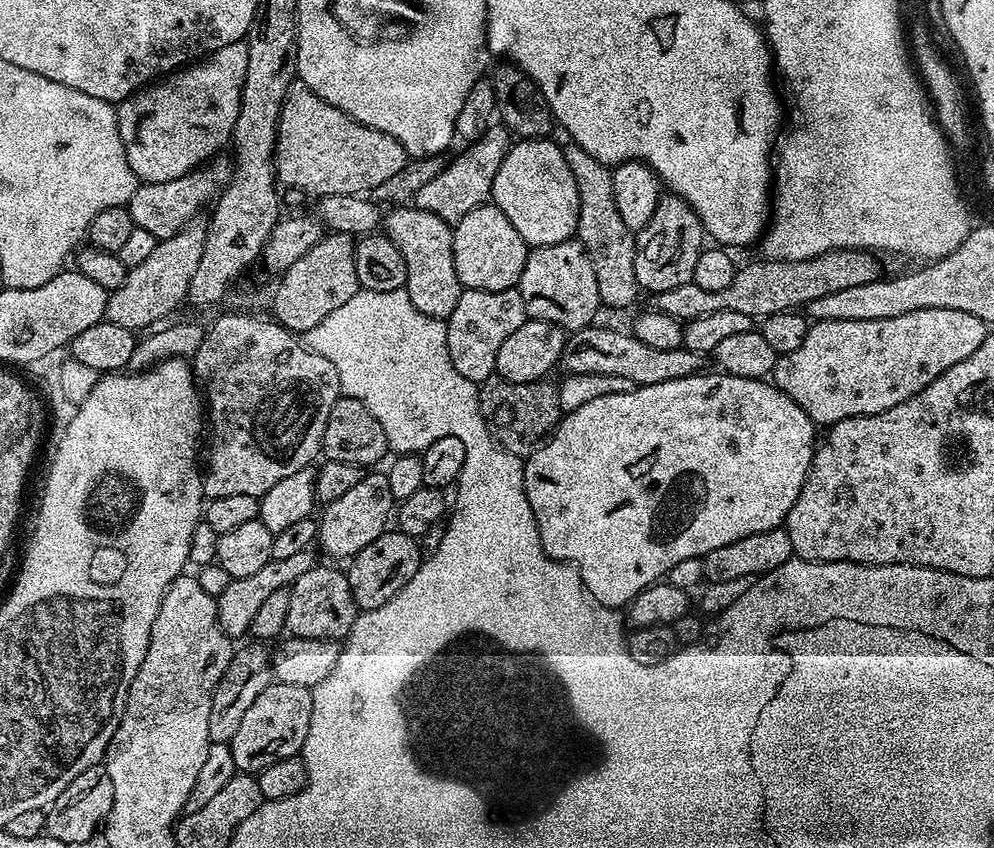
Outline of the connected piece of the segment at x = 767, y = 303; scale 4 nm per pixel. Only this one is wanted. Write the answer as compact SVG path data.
M836 248L809 260L766 260L757 258L749 264L741 263L734 274L734 282L726 290L702 290L697 284L674 286L674 290L655 293L655 311L665 312L675 320L687 322L714 310L738 310L753 318L763 318L791 312L807 306L814 298L846 290L846 286L866 286L866 282L881 279L880 264L875 255L858 248Z

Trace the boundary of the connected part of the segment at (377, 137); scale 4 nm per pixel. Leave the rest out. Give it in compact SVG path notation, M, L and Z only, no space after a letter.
M296 82L289 88L280 111L280 124L276 127L276 175L281 185L302 190L312 198L330 194L372 194L375 188L390 183L409 160L408 151L397 140L390 138L390 134L382 134L382 130L374 130L350 118L342 110L330 106L330 102L318 98L318 94L305 84Z

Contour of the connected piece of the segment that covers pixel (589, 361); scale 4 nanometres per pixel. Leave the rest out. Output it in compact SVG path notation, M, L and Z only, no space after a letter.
M580 328L565 339L558 365L561 373L574 374L610 374L613 378L630 378L636 385L654 386L658 382L674 382L674 378L695 376L701 371L705 357L683 346L674 350L657 350L638 342L631 331L619 332L616 328Z

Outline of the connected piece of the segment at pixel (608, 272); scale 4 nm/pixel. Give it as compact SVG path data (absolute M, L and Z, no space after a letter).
M571 142L563 145L566 166L578 182L578 226L576 236L580 245L590 254L594 266L594 278L598 278L598 294L601 305L607 308L628 308L641 295L642 289L634 278L634 258L636 257L636 238L622 222L618 206L614 206L614 186L612 168L598 162L594 154L586 154L582 146Z

